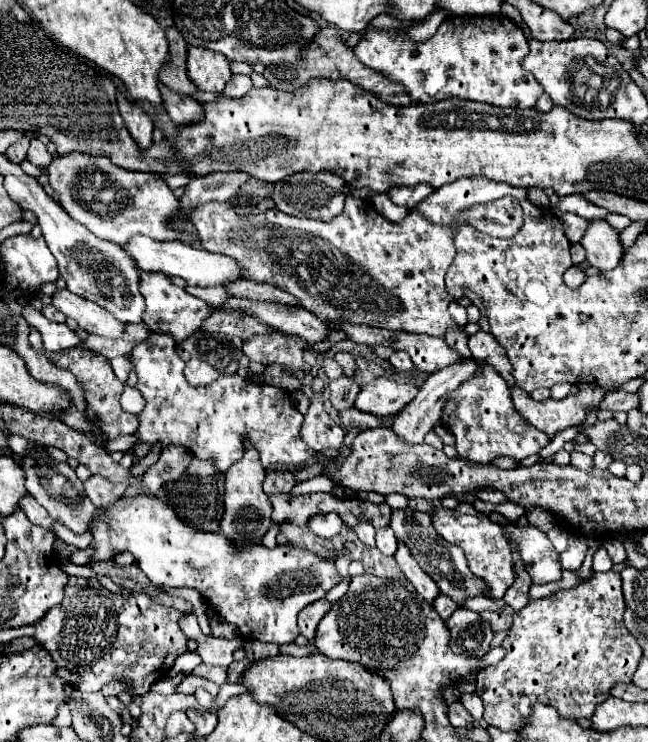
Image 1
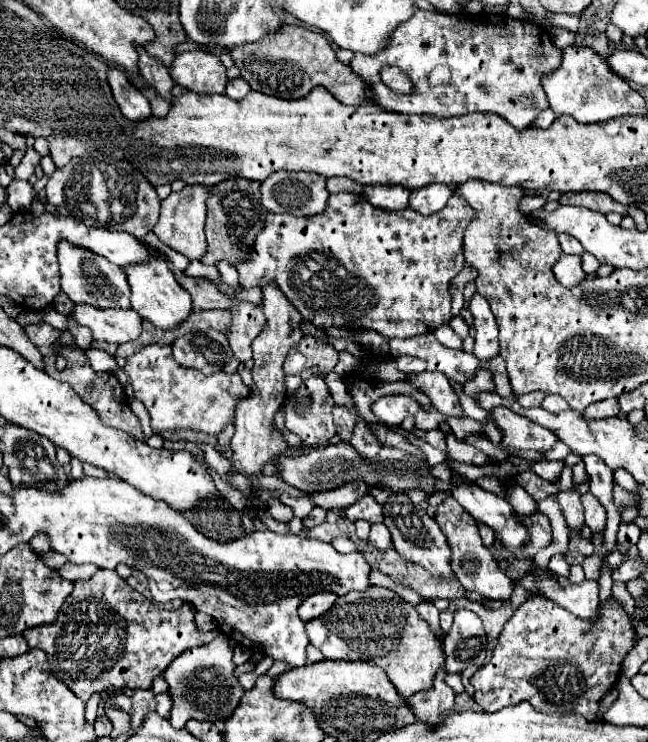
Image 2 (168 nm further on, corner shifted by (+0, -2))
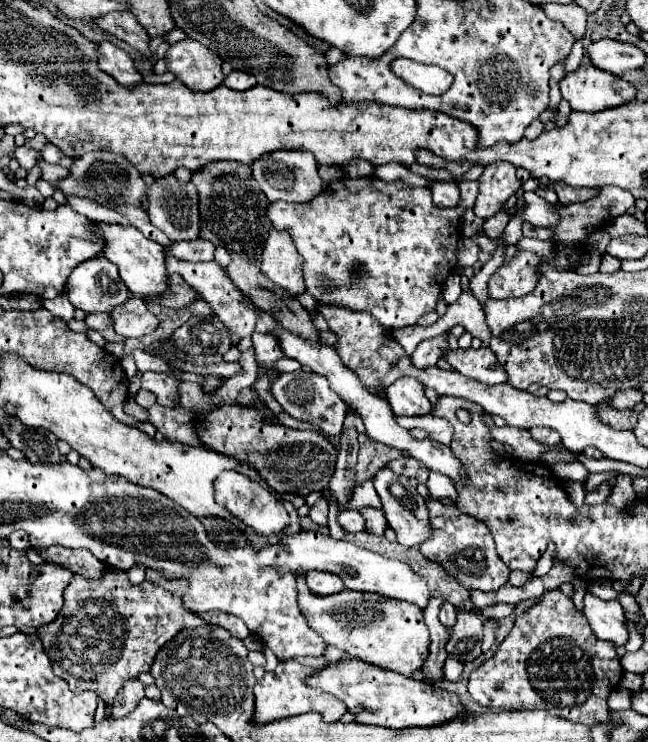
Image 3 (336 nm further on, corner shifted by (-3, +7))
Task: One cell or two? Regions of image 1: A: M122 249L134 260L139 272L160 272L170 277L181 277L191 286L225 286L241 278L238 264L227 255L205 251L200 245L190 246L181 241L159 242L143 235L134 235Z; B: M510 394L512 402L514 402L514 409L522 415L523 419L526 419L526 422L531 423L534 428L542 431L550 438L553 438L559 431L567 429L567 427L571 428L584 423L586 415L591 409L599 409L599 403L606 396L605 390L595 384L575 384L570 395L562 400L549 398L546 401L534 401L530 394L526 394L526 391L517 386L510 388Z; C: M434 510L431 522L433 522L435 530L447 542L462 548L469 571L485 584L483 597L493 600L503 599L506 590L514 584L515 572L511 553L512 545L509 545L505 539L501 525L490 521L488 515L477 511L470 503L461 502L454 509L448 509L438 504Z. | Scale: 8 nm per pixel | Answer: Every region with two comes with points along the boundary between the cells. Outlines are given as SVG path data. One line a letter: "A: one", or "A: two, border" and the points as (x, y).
A: one
B: one
C: one

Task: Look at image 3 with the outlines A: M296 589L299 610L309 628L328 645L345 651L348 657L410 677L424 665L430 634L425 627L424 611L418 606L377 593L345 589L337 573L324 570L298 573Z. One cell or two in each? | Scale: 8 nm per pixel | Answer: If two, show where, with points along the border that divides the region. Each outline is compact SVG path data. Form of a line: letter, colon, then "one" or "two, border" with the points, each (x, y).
A: two, border (306, 573), (305, 582), (307, 586), (320, 595), (344, 589)

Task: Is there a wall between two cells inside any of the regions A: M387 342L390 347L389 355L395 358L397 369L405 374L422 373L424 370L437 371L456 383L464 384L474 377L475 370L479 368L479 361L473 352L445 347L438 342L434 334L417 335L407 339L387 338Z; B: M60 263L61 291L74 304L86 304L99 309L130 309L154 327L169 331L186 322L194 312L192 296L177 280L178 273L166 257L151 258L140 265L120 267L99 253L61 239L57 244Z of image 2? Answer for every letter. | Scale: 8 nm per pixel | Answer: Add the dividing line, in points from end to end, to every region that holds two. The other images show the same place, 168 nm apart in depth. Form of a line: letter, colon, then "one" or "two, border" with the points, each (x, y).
A: two, border (395, 358), (402, 354), (417, 356), (425, 362), (427, 369)
B: two, border (123, 268), (129, 285), (131, 307)

